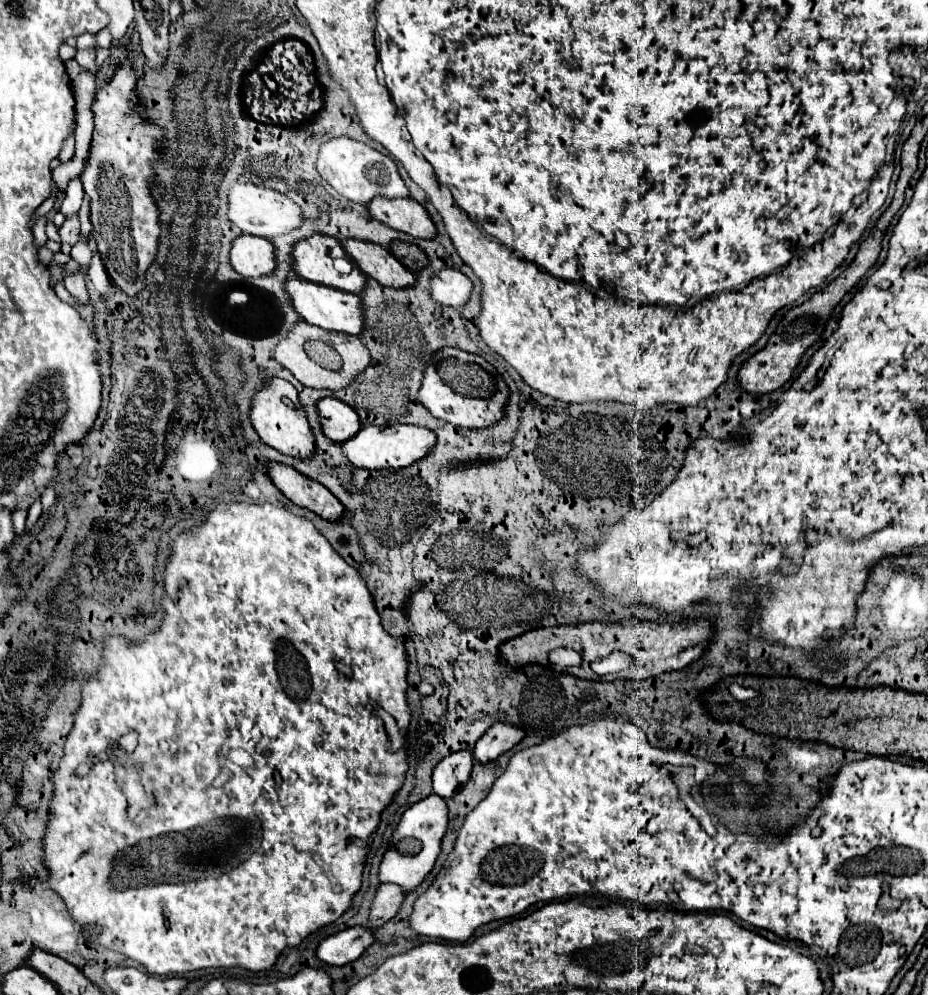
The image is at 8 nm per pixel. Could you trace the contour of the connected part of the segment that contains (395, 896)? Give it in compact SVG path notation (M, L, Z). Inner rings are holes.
M380 884L370 904L368 928L374 930L376 926L382 926L384 922L388 922L398 912L402 900L404 900L402 888L398 888L396 884Z

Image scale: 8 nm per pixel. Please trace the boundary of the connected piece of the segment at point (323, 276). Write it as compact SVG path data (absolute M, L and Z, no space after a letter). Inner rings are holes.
M314 234L314 236L306 238L306 240L298 240L298 242L294 244L290 256L292 256L292 268L294 268L294 272L296 272L300 278L304 278L304 280L310 280L310 282L316 282L316 284L326 284L326 286L330 286L330 288L338 288L338 290L352 292L352 294L358 294L358 292L364 288L364 284L366 284L366 274L360 272L358 266L354 266L350 274L342 274L342 272L338 272L338 270L334 268L332 260L334 260L334 258L346 258L346 260L348 260L348 254L346 254L346 250L340 246L340 240L330 238L330 236L326 236L326 234Z

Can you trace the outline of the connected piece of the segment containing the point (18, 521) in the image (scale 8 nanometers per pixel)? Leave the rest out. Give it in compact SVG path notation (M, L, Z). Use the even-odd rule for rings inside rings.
M16 508L16 510L14 510L12 520L14 520L14 530L16 530L16 534L22 534L22 532L24 532L26 518L28 518L28 508Z

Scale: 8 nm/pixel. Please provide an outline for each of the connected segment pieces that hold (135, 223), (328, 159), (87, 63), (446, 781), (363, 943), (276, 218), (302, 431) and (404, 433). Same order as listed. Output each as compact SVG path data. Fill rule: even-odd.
M122 62L114 78L96 92L94 100L94 136L88 166L84 168L80 180L84 192L92 202L92 224L94 238L98 242L98 252L108 276L120 286L128 296L136 296L144 288L144 272L152 264L160 226L158 226L158 206L150 194L150 180L154 176L152 162L156 160L156 142L164 136L160 128L144 120L144 114L132 106L136 76L132 66Z
M338 136L328 142L322 142L320 154L316 160L316 170L338 194L358 204L366 204L378 194L386 198L406 198L408 196L408 188L402 182L394 160L348 136Z
M78 50L78 52L76 52L76 62L78 62L82 68L90 70L92 74L98 74L98 70L96 70L96 66L94 66L94 56L96 56L94 50Z
M470 750L452 752L448 758L440 760L432 772L434 794L442 798L452 798L460 788L464 788L464 784L470 778L472 762L474 760Z
M346 928L334 936L328 936L316 948L316 958L328 966L346 966L360 958L360 954L374 942L368 928Z
M236 182L228 190L228 220L236 224L244 234L256 234L256 236L276 236L284 234L292 228L296 228L302 222L300 208L286 198L284 194L276 190L268 190L256 184L246 184L246 182Z
M264 374L262 388L250 398L250 422L268 446L284 454L306 458L310 456L310 452L314 452L314 436L310 436L310 426L302 412L302 406L298 404L298 394L290 386L290 382L282 378Z
M364 424L352 438L340 442L342 454L350 464L356 468L366 468L366 470L382 470L382 468L404 468L410 466L414 460L420 460L430 452L434 446L434 432L422 426L412 426L412 424L392 424L392 426L372 426Z

